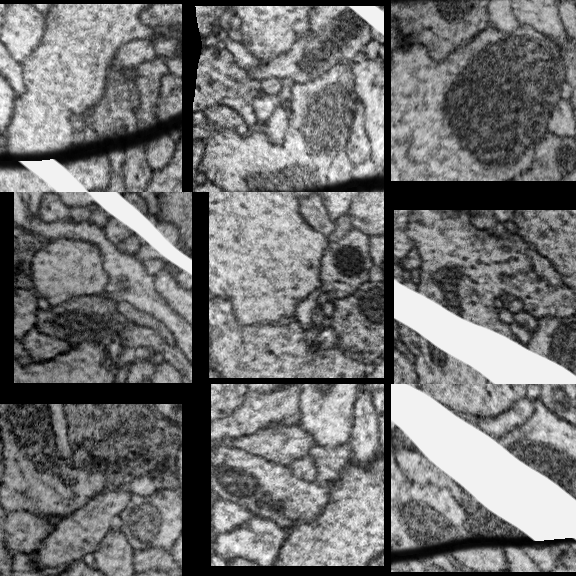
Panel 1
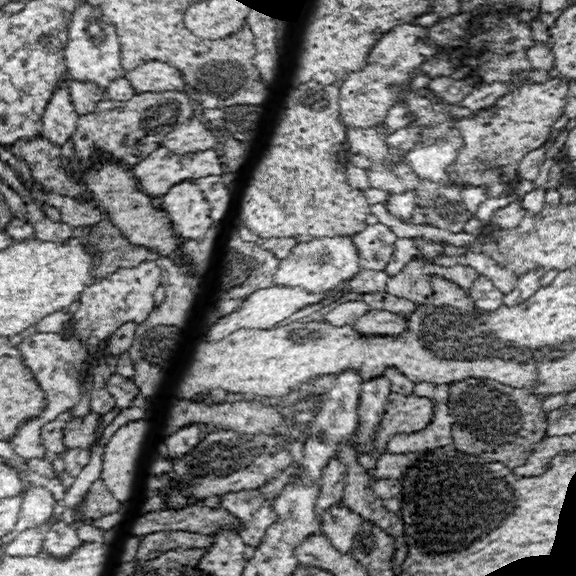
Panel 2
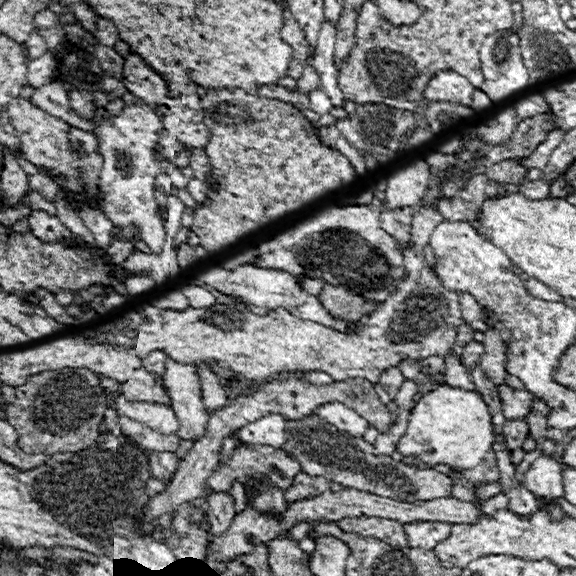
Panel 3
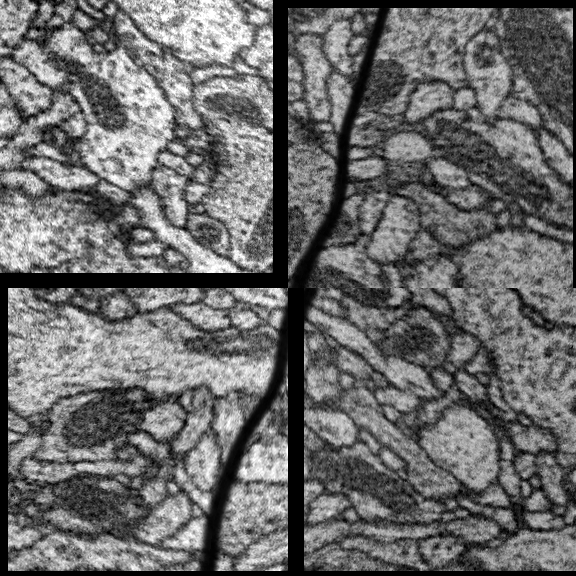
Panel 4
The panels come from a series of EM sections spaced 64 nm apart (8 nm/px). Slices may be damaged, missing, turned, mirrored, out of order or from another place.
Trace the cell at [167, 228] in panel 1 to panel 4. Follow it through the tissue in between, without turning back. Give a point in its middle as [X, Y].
[542, 374]

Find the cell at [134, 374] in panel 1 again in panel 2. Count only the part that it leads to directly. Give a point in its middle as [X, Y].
[60, 540]

